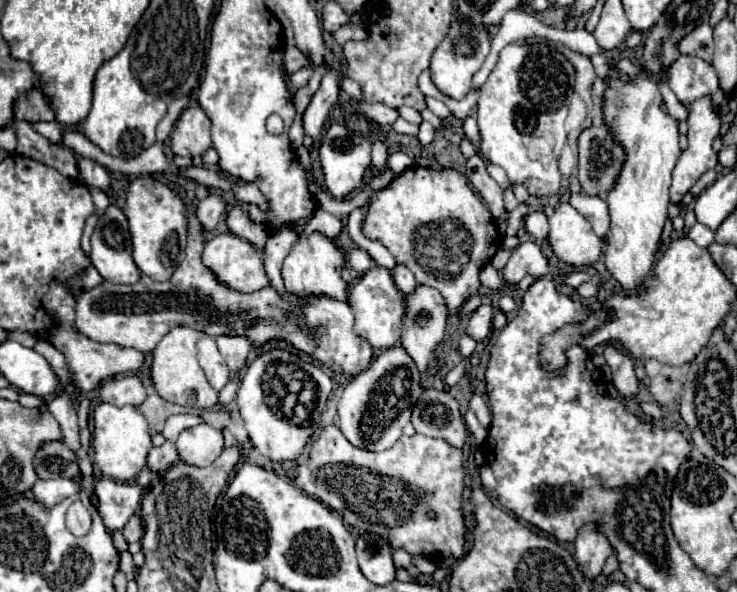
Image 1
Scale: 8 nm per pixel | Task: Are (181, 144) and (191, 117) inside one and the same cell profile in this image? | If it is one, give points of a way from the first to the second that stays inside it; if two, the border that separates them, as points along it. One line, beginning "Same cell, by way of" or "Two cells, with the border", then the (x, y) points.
Same cell, by way of (184, 128)

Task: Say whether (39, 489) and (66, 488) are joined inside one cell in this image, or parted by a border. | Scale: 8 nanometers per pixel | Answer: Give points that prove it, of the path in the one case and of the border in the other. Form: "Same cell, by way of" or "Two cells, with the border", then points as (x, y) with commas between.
Same cell, by way of (53, 487)

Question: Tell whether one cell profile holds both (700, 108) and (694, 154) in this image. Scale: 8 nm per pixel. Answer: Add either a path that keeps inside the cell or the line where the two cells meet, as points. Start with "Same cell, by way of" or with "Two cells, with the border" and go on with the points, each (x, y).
Same cell, by way of (702, 134)

